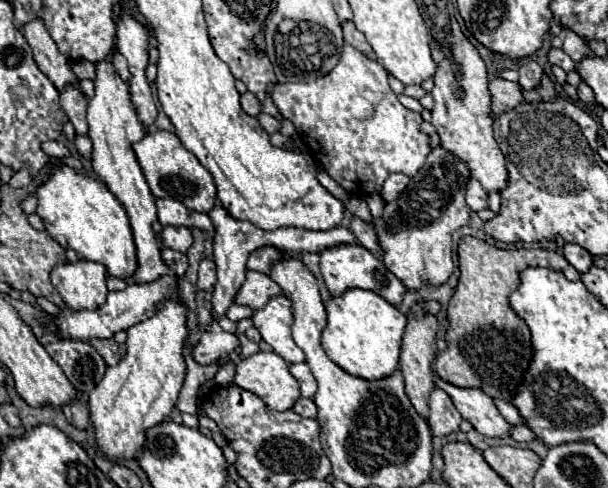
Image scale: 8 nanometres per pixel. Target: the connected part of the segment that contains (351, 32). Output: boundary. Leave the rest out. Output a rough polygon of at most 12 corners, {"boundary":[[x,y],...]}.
{"boundary":[[344,20],[344,42],[374,58],[362,32],[354,28],[352,20]]}

